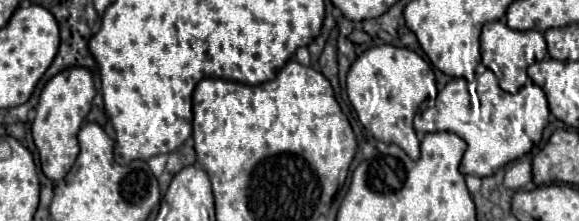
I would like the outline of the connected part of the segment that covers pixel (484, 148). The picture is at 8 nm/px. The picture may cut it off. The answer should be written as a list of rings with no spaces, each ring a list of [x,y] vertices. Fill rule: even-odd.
[[[485,70],[477,78],[477,94],[481,100],[481,118],[469,116],[471,104],[465,104],[465,96],[457,92],[457,78],[451,80],[453,88],[445,88],[437,94],[437,118],[435,126],[437,130],[455,132],[467,142],[465,156],[461,160],[461,172],[463,174],[475,174],[479,178],[491,176],[497,168],[525,156],[543,134],[543,128],[549,118],[549,104],[545,98],[545,92],[533,82],[533,96],[527,90],[519,90],[517,94],[509,94],[499,88],[497,78],[491,70]],[[533,98],[533,100],[531,100]],[[477,142],[477,144],[475,144]]]

